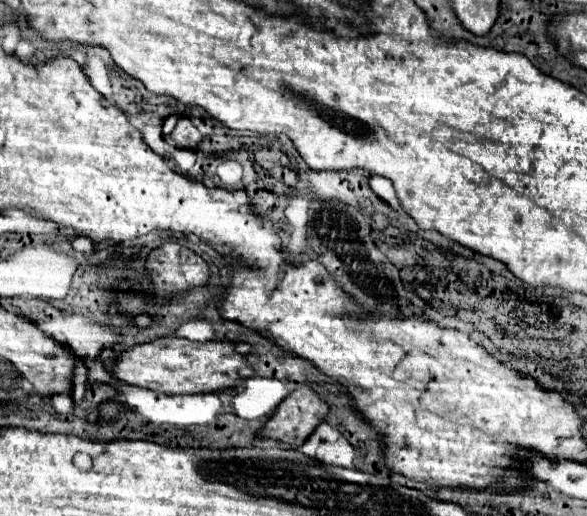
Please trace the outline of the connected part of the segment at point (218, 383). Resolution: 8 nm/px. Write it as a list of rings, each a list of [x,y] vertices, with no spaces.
[[[163,337],[125,349],[115,359],[113,375],[129,385],[145,387],[165,395],[217,393],[233,387],[239,381],[237,369],[241,365],[247,365],[247,361],[243,355],[235,353],[235,345],[229,341],[195,343],[179,337]]]

